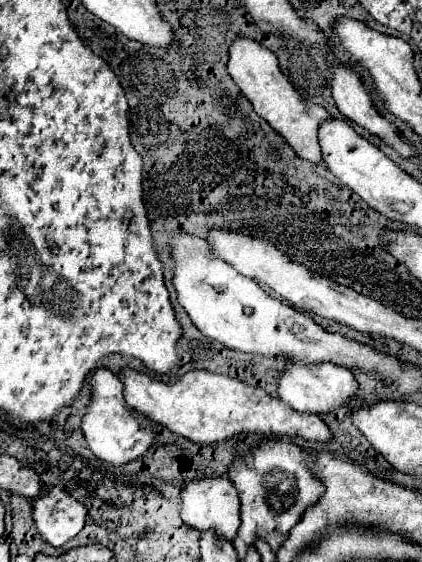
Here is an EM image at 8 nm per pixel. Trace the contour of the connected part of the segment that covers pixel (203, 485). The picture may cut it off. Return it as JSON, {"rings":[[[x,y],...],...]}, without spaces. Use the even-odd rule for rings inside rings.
{"rings":[[[203,478],[197,480],[195,484],[185,484],[181,498],[183,498],[181,516],[185,524],[199,532],[213,530],[219,538],[233,542],[241,520],[239,520],[239,492],[229,478]]]}

